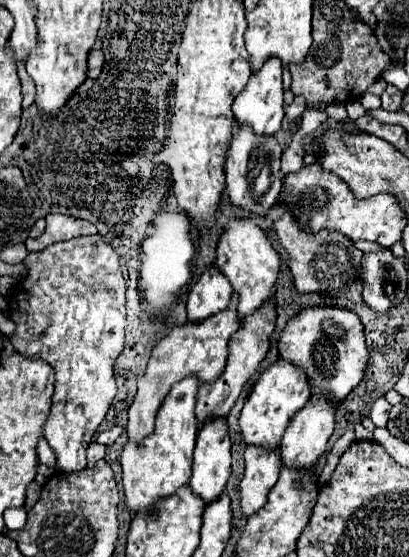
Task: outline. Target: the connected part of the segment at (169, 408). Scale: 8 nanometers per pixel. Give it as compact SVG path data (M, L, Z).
M185 378L173 386L167 394L163 406L157 412L157 424L151 436L147 436L141 444L127 442L121 452L121 468L123 468L123 494L125 506L135 516L141 510L147 510L153 516L153 504L163 498L175 494L179 488L189 484L191 466L193 466L193 450L197 438L195 426L195 394L197 380Z

